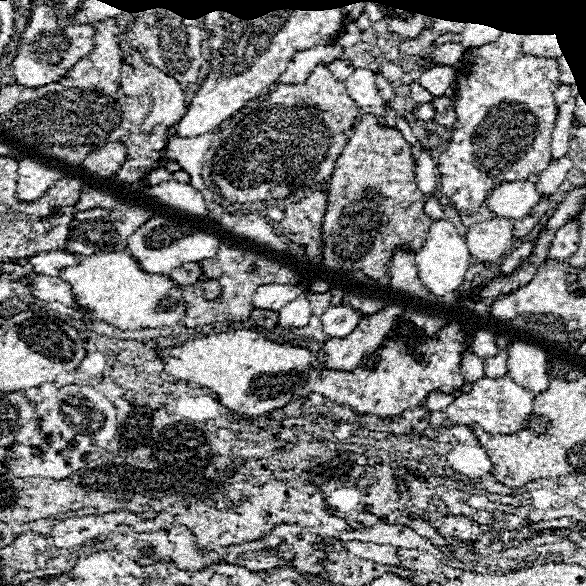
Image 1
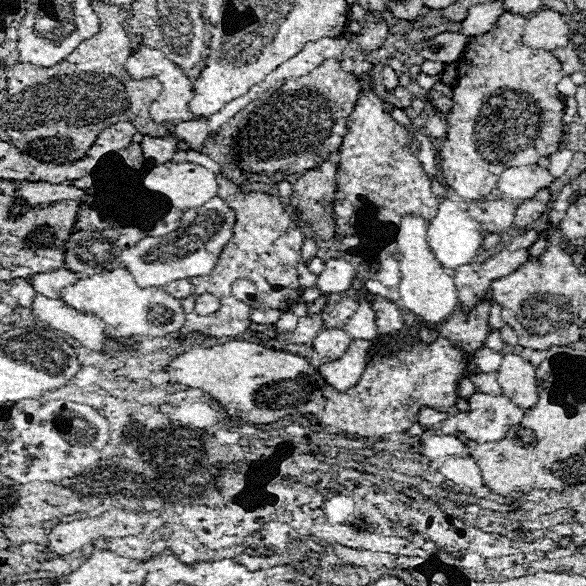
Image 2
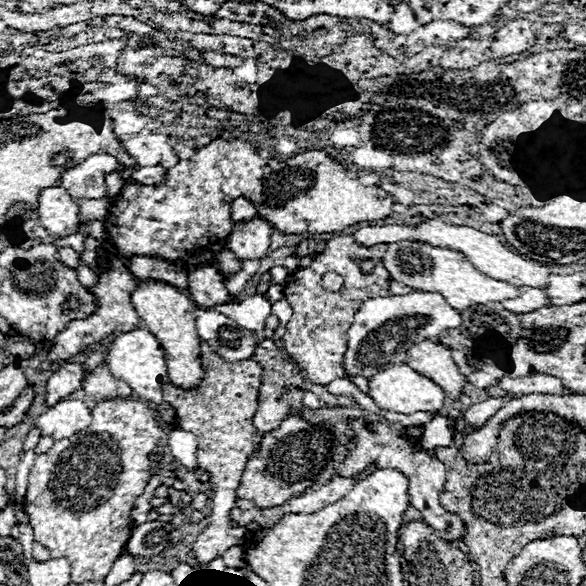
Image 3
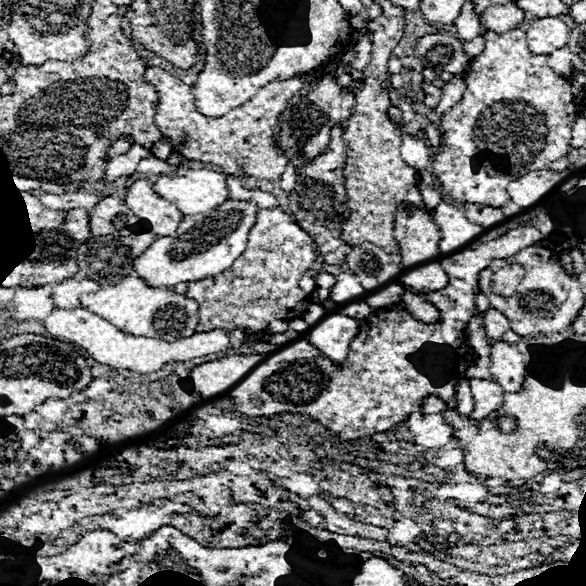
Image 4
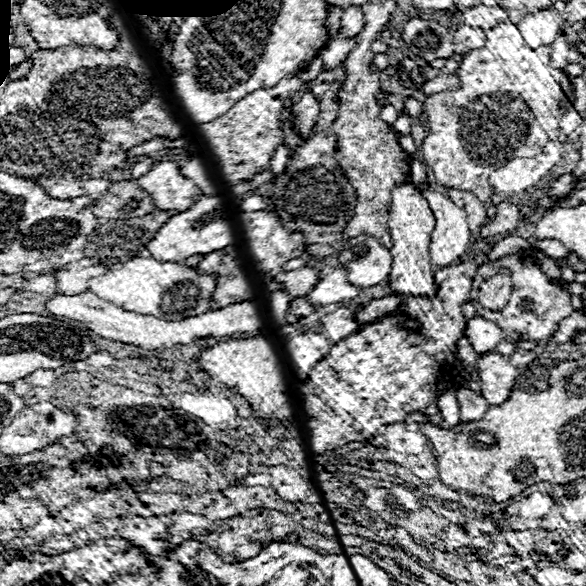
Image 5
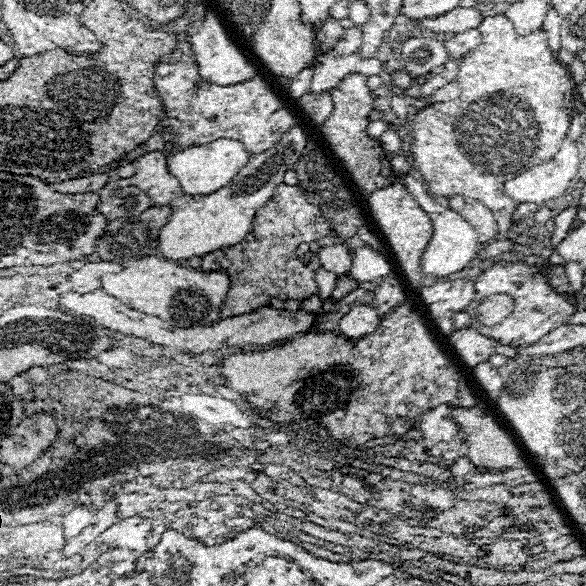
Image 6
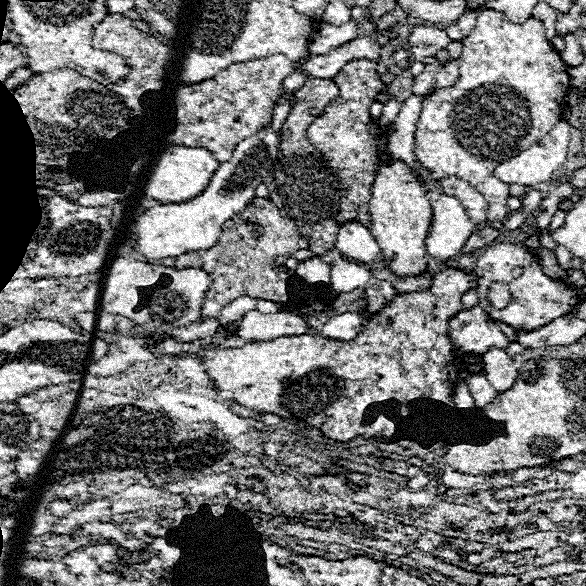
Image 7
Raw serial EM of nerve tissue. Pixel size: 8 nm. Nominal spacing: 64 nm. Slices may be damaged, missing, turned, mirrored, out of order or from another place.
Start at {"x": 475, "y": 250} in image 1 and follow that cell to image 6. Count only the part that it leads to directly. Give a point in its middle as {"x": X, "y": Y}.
{"x": 481, "y": 218}

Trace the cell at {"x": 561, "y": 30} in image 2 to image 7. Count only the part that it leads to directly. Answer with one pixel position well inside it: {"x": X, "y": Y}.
{"x": 518, "y": 5}

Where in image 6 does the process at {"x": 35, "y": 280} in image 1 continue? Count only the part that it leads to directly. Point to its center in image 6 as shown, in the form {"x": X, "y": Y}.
{"x": 267, "y": 326}

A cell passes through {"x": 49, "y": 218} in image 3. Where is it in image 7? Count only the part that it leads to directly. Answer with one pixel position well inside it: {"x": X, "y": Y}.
{"x": 499, "y": 370}

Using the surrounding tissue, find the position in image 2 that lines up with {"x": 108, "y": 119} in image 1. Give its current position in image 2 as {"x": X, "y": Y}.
{"x": 116, "y": 101}

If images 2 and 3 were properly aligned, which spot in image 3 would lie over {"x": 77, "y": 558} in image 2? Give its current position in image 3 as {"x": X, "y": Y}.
{"x": 504, "y": 15}

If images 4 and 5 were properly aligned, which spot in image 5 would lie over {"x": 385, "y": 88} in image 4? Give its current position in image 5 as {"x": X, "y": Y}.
{"x": 371, "y": 72}

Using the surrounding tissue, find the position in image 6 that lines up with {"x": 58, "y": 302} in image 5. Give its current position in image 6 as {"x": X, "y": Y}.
{"x": 63, "y": 296}

